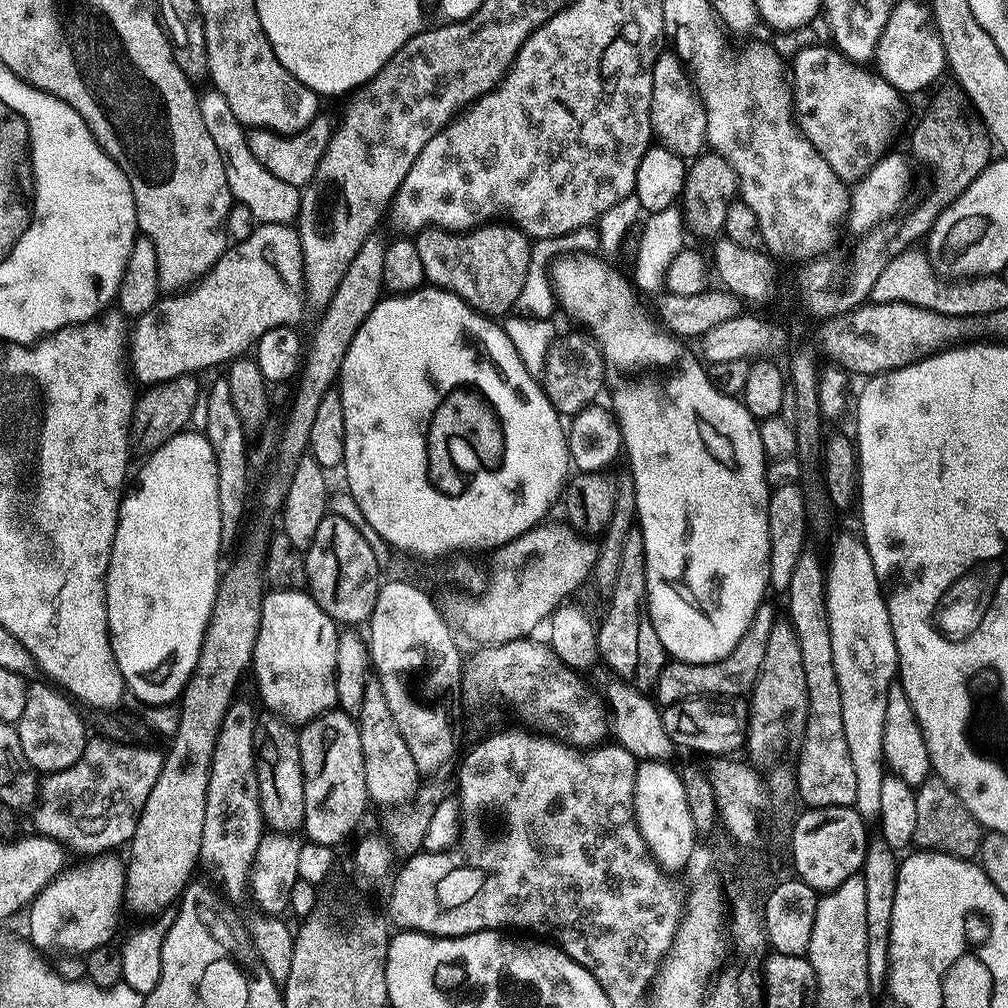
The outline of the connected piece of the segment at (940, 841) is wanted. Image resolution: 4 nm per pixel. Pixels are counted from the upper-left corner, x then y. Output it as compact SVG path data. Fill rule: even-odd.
M929 778L916 788L916 813L912 844L926 852L941 852L957 856L959 860L972 860L979 853L982 826L966 810L964 803L954 794L952 787L939 778Z

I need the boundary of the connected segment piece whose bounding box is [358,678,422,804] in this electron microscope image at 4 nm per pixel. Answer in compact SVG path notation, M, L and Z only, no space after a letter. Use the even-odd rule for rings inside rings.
M375 678L368 681L366 698L358 713L358 723L369 797L380 804L406 803L415 794L416 783L422 780L422 776L416 771L414 758L410 758L410 750L406 750L402 734L398 734L398 726L394 726L394 714L390 714L386 694L382 694L382 686Z

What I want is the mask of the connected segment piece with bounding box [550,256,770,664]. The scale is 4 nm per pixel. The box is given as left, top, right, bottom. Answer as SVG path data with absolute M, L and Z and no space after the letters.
M564 256L557 262L553 268L550 268L550 281L556 294L559 307L564 308L564 312L572 320L577 320L580 324L585 324L589 328L591 339L594 341L597 348L600 349L600 354L604 359L604 379L606 381L607 391L612 391L612 404L610 403L611 411L614 413L617 423L620 424L621 438L623 440L623 451L628 452L628 464L632 467L632 481L631 487L636 492L636 517L638 527L642 538L644 539L644 553L646 554L646 590L648 591L647 606L648 616L652 619L654 630L658 634L658 638L662 642L665 653L673 661L684 660L688 664L713 664L716 660L726 658L726 654L730 654L730 650L734 650L734 646L738 646L738 642L742 638L742 634L746 634L746 630L750 626L750 622L754 618L754 614L758 610L758 606L765 603L767 592L770 592L770 585L768 579L770 578L770 526L768 525L768 497L770 495L770 483L768 484L768 472L764 469L764 460L766 461L766 453L763 448L762 438L759 437L760 425L755 416L750 414L750 410L746 410L743 399L735 396L727 396L725 392L720 392L716 389L715 383L710 379L709 373L706 371L703 363L696 362L696 356L687 348L685 341L681 337L673 334L660 322L655 315L648 316L648 312L642 305L636 301L637 293L634 291L634 284L626 275L623 276L616 268L611 268L604 260L599 260L596 256Z

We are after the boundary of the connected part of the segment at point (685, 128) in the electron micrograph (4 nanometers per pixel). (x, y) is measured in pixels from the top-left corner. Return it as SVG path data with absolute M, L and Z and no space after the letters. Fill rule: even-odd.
M672 50L661 51L652 67L650 122L652 135L659 147L685 158L695 158L705 151L708 142L706 114L694 93L688 69Z

